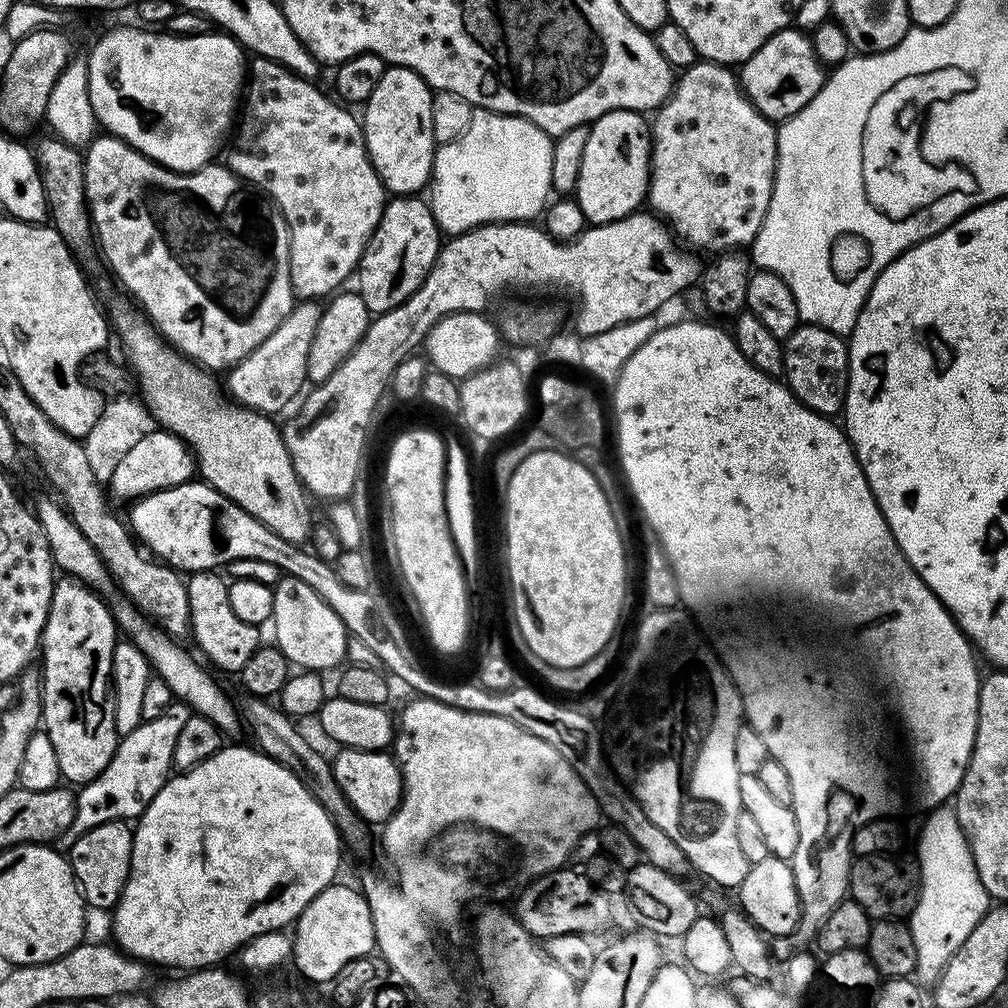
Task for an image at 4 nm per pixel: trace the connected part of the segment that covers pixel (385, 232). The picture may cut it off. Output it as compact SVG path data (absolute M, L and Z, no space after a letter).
M389 203L372 239L365 244L364 255L361 256L358 265L358 293L368 307L369 313L391 312L399 304L405 304L420 289L441 247L442 233L427 203Z

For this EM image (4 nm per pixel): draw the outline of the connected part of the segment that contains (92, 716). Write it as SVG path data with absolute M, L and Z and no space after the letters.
M60 578L55 581L49 614L40 636L39 651L44 652L42 671L42 699L44 718L42 730L54 742L54 754L58 754L58 770L69 785L88 784L117 756L116 705L110 695L112 678L112 655L118 643L118 625L113 609L101 593L75 578Z

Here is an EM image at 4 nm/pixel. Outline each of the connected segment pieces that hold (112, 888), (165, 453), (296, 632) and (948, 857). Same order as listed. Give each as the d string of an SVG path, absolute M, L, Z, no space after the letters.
M115 820L94 826L94 830L86 830L86 834L79 836L67 849L68 864L76 875L80 894L88 908L115 909L132 869L133 835L133 829L125 821Z
M157 428L140 438L137 444L120 460L108 483L108 490L116 499L132 502L151 492L189 481L195 470L195 459L188 451L187 445L172 433Z
M281 575L272 588L272 619L271 627L276 627L275 647L282 650L289 665L300 670L325 670L332 668L344 656L350 640L340 640L340 628L344 625L338 614L314 590L292 575Z
M936 810L920 832L920 868L922 887L918 903L911 909L910 927L916 943L916 972L935 981L955 952L968 943L970 930L990 907L990 897L980 880L973 848L955 811Z

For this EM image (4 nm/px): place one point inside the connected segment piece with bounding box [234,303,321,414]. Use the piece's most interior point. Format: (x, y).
(272, 375)

